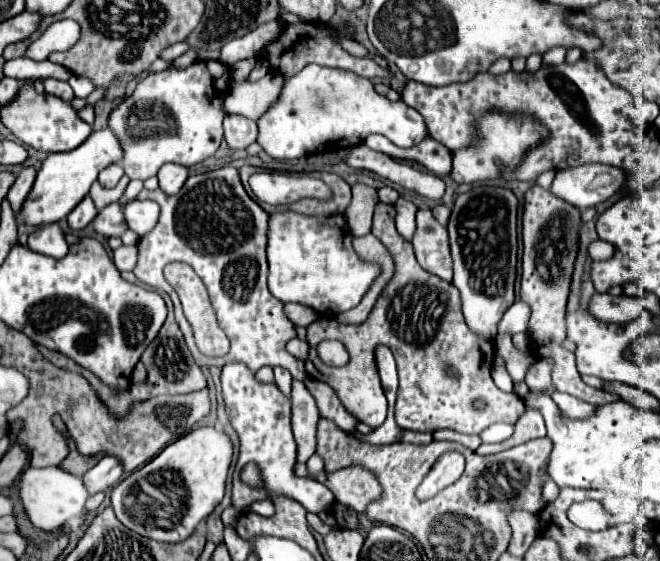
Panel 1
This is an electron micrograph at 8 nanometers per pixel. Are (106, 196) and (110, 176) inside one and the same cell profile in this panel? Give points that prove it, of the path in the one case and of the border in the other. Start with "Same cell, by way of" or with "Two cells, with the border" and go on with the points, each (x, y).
Two cells, with the border (100, 183), (102, 184), (102, 187), (105, 187), (106, 189), (116, 188), (117, 184), (120, 182), (120, 179), (125, 174)

